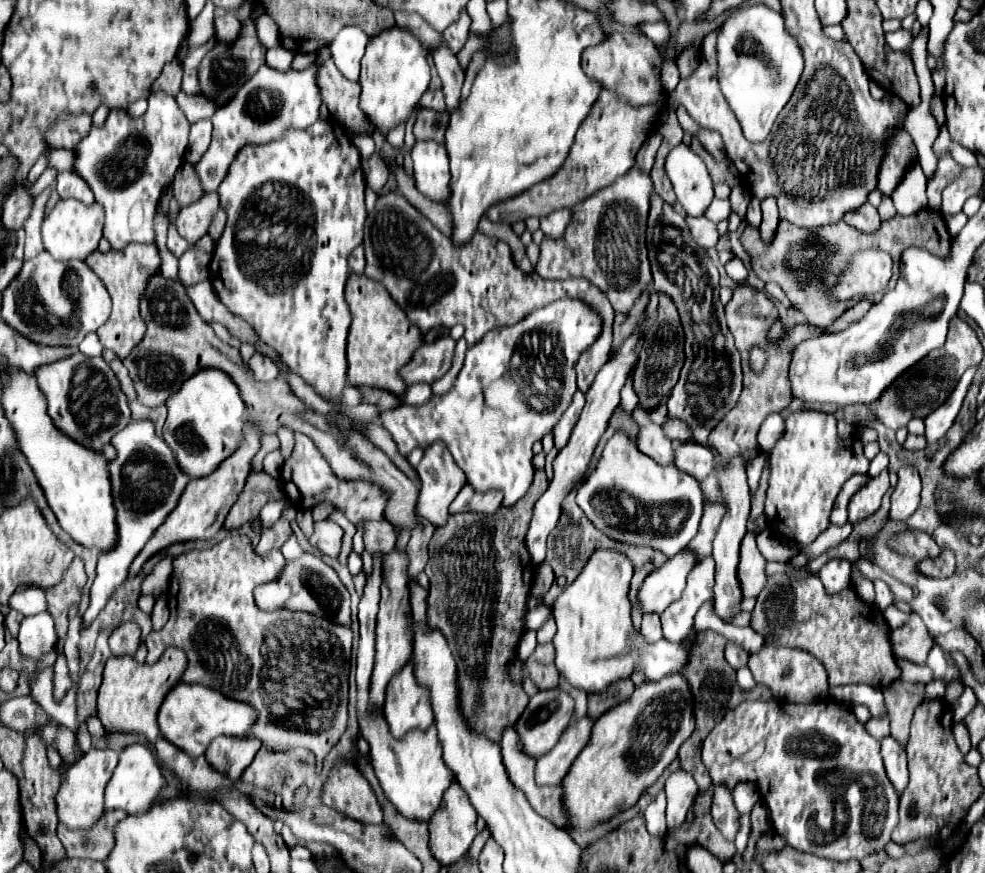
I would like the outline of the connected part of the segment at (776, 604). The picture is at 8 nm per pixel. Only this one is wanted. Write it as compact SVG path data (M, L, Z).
M775 574L767 578L765 588L757 596L751 628L763 634L769 644L799 648L813 654L825 666L829 686L863 682L885 688L899 678L899 668L893 660L889 626L883 624L883 620L883 612L863 602L853 588L829 596L815 576L797 582L789 576Z

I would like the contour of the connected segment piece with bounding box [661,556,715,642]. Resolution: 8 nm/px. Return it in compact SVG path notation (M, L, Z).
M708 556L699 562L695 568L693 568L693 572L689 574L689 578L687 578L687 588L683 590L683 596L681 596L675 604L669 604L669 606L663 610L663 614L661 614L661 624L663 624L663 636L665 636L665 638L679 642L679 640L683 640L683 638L687 636L687 632L689 632L691 626L693 626L693 618L695 618L697 610L701 608L701 604L707 602L709 598L713 598L714 584L715 562L711 556Z

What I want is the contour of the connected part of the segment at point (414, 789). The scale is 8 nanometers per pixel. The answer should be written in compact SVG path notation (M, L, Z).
M375 552L373 556L373 570L367 576L367 584L363 588L363 596L359 600L359 624L361 624L361 640L357 650L357 716L363 738L371 746L371 764L375 776L381 782L381 788L387 800L409 820L429 822L435 810L441 804L443 792L451 786L453 776L451 770L443 764L441 758L441 744L437 738L435 726L429 730L415 730L409 732L403 740L395 740L387 728L385 716L369 712L369 678L373 670L373 656L375 656L375 616L379 604L379 586L381 586L381 568L383 568L383 552Z

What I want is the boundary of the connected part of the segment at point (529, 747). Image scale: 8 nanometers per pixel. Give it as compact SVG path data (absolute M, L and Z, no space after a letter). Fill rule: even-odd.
M555 688L555 690L537 692L529 700L529 704L523 710L523 714L519 716L519 720L515 722L515 732L519 736L519 744L521 744L523 752L527 752L533 758L547 754L557 744L561 732L567 728L571 714L573 714L573 700L563 690Z

